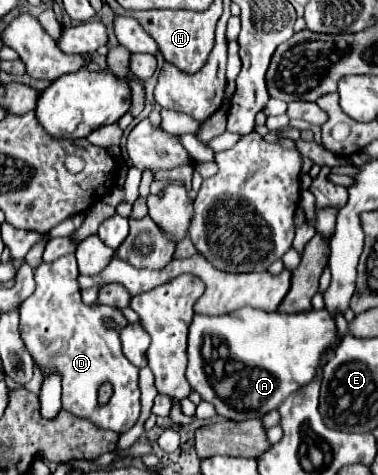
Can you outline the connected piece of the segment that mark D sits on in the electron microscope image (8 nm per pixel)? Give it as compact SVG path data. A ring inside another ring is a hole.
M66 254L50 264L40 264L34 272L36 290L22 302L20 310L20 330L26 350L32 354L34 362L40 366L42 376L58 374L62 376L62 408L82 416L92 418L96 426L126 432L140 416L140 388L138 388L138 368L122 354L120 330L128 324L124 314L107 305L86 306L80 300L78 290L78 268L74 254ZM102 316L110 316L118 328L106 330L102 326ZM110 382L114 394L104 408L98 408L96 396L100 384Z

